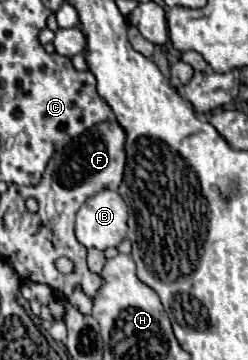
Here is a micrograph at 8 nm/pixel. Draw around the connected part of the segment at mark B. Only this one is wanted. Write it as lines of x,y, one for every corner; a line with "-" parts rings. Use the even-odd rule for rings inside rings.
114,190
88,198
76,214
76,238
86,248
106,250
118,246
128,232
128,206

